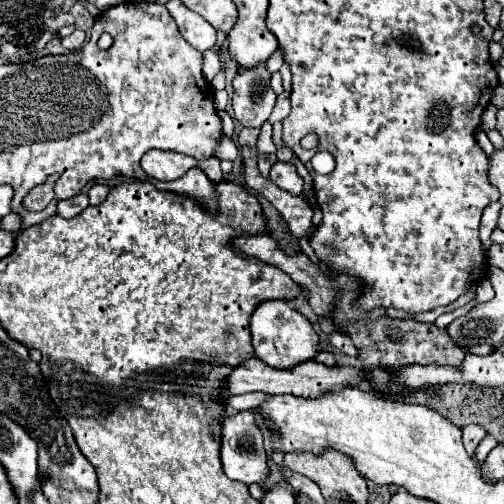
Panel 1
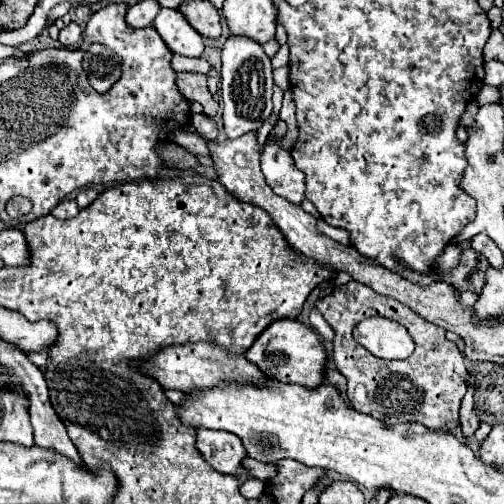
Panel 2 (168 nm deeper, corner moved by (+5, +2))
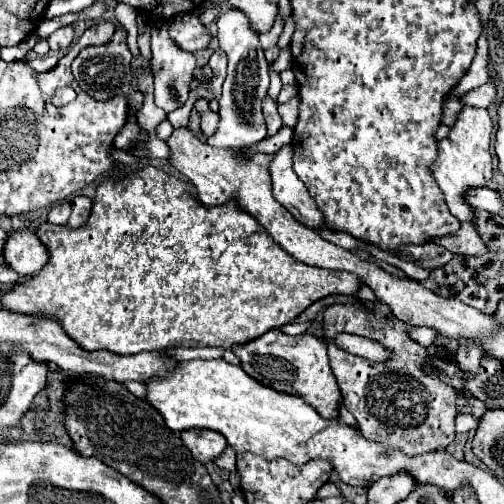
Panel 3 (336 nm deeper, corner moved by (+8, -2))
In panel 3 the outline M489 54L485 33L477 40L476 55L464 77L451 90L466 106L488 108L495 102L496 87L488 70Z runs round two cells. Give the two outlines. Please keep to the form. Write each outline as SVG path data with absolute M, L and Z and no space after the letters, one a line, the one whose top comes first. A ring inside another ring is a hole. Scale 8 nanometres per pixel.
M485 33L477 40L476 55L472 60L472 64L464 77L459 80L458 84L451 90L451 94L454 96L462 97L464 93L470 92L473 88L478 88L486 82L492 80L488 70L489 54L488 43L485 41Z
M493 81L486 82L478 88L473 88L468 93L464 93L464 96L459 97L460 102L466 106L475 106L481 108L488 108L488 106L495 102L496 87Z

